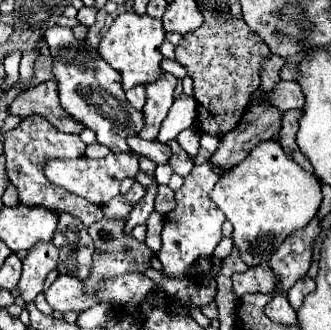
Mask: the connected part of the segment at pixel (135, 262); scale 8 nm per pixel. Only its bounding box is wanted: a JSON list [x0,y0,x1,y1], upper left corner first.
[83,220,155,292]

